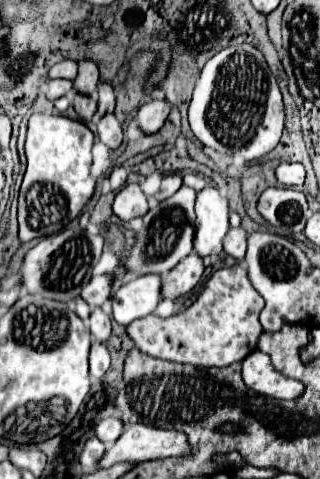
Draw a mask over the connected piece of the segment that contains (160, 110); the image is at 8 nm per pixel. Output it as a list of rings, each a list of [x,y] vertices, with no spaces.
[[[152,100],[138,108],[134,122],[144,134],[156,134],[164,126],[168,112],[170,112],[170,108],[164,100]]]

